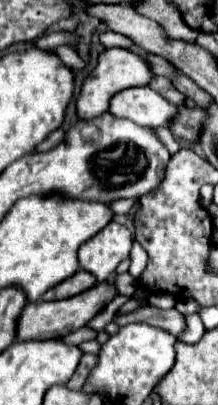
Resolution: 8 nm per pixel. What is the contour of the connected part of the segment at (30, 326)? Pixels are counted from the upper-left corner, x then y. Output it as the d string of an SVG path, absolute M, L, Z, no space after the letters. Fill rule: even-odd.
M105 280L77 296L67 298L67 300L27 304L19 318L17 340L51 340L51 338L61 338L69 332L75 332L81 326L85 326L97 312L101 312L105 308L105 304L109 304L109 300L113 300L113 296L117 296L117 288L115 288L113 280Z

